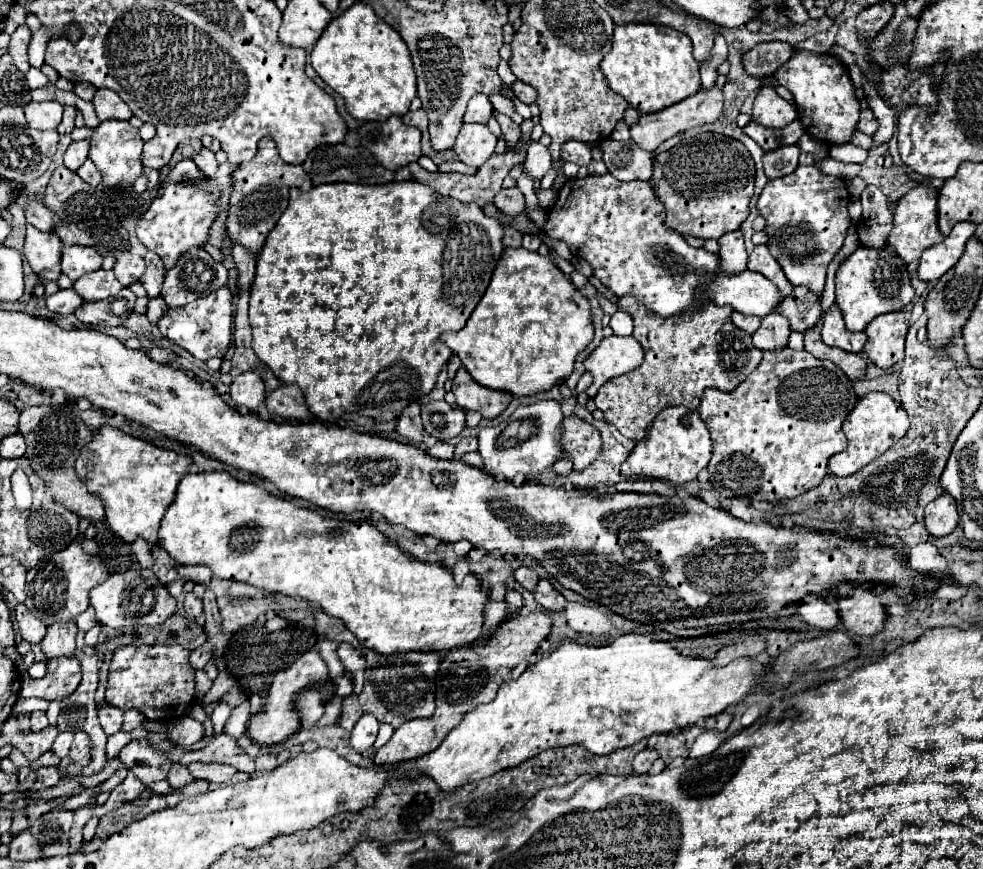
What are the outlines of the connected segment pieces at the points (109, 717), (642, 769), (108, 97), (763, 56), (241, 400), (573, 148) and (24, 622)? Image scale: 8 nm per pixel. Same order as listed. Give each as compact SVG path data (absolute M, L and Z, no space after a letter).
M103 704L99 708L99 722L101 722L101 728L105 730L105 734L111 736L111 734L119 732L123 726L123 712L119 708Z
M643 750L635 756L633 760L633 768L635 768L635 774L649 774L651 770L651 764L659 758L659 752L657 750Z
M99 90L93 98L95 104L95 112L99 116L99 120L104 121L107 118L111 120L128 121L131 120L133 112L129 110L129 106L121 100L121 98L113 92L113 90Z
M765 42L749 50L743 56L743 64L749 74L763 78L763 76L771 76L781 64L785 64L785 60L789 60L791 54L793 48L785 42Z
M251 370L235 376L231 384L231 400L237 410L257 412L259 404L265 400L265 382Z
M565 142L565 146L561 148L561 160L563 162L573 162L577 166L589 166L591 162L591 150L585 142Z
M19 604L19 606L15 608L15 618L17 618L19 632L21 632L23 640L31 642L33 646L43 640L43 636L45 636L45 624L41 624L41 620L37 620L37 618L27 610L27 606Z

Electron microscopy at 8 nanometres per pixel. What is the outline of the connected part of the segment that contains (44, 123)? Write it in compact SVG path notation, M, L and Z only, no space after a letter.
M29 102L25 106L25 118L29 128L55 130L61 122L63 106L59 102Z

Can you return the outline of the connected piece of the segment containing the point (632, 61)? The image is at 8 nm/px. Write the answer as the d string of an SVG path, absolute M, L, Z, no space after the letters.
M623 24L615 26L613 50L603 58L601 70L609 88L623 96L639 114L653 114L701 90L699 64L691 54L691 40L667 26Z

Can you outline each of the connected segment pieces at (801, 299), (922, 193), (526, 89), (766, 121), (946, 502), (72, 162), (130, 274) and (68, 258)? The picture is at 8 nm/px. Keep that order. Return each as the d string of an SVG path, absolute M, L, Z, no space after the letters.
M795 286L793 294L783 298L779 304L779 314L789 318L791 328L797 332L807 332L821 320L821 298L813 296L809 288Z
M921 184L915 190L907 192L893 210L893 230L887 236L887 244L893 246L897 256L907 264L917 262L925 248L943 240L943 234L937 228L937 196L937 188L933 188L931 184Z
M515 82L515 84L511 84L511 90L513 90L513 94L515 94L521 102L525 102L525 104L533 104L535 98L537 98L537 92L533 92L533 88L531 88L529 84L525 84L525 82Z
M761 86L753 104L753 120L767 128L783 128L797 120L797 110L783 100L773 86Z
M943 494L925 508L925 528L931 536L947 536L955 530L959 520L953 496Z
M89 140L71 142L71 146L65 152L65 166L71 172L77 172L77 168L87 160L87 152L89 152Z
M125 252L125 256L119 256L115 260L115 266L113 266L113 272L123 286L129 286L131 282L137 282L139 276L143 274L143 270L145 270L143 258L137 256L137 254L131 254L131 252Z
M65 246L61 250L61 270L71 280L81 278L87 272L95 272L101 268L101 256L93 248L85 246Z

